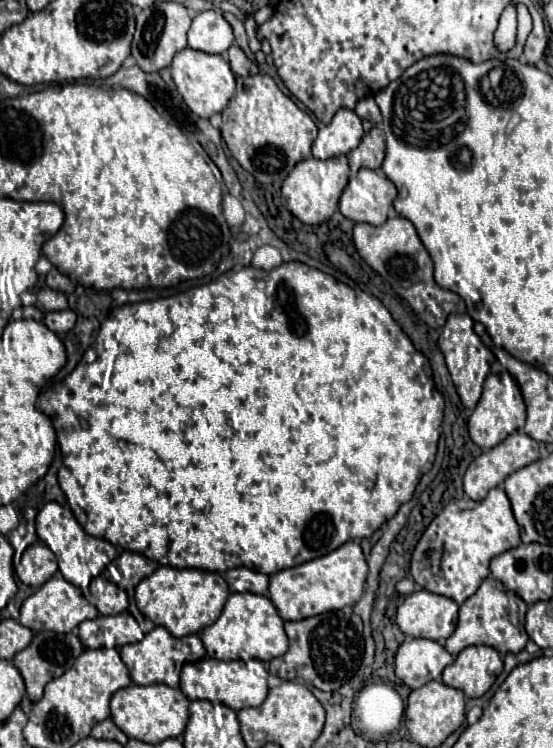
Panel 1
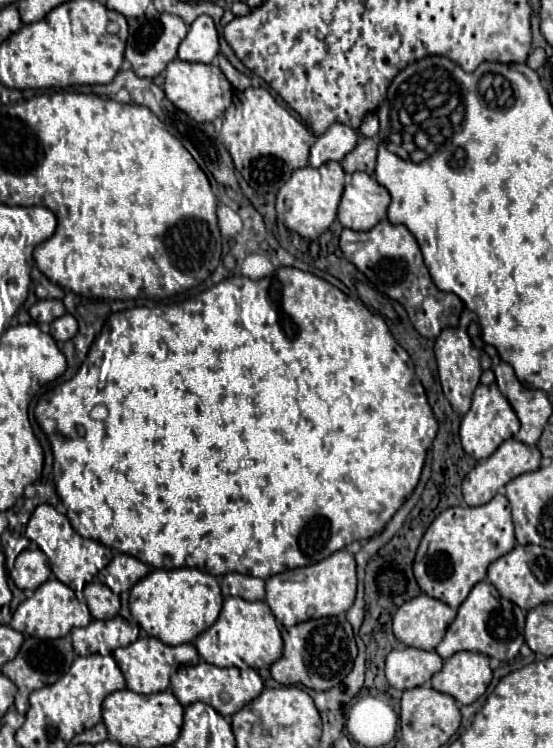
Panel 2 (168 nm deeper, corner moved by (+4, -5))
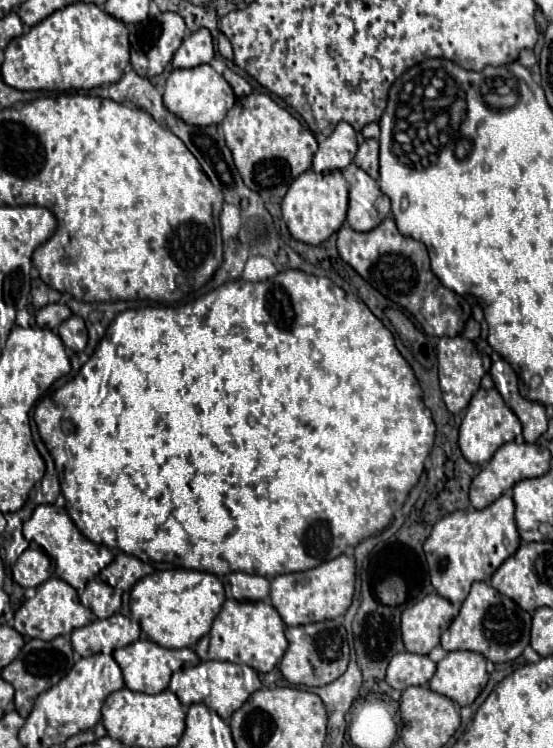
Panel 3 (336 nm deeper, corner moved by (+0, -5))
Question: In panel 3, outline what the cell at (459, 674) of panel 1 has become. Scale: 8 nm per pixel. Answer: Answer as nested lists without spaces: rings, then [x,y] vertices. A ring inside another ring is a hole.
[[[449,652],[437,662],[437,672],[429,682],[433,692],[439,692],[459,706],[469,706],[487,686],[487,660],[477,652]]]

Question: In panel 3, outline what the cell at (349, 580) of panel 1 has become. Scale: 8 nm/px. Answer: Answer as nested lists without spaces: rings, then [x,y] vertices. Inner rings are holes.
[[[341,554],[317,568],[293,574],[281,574],[271,580],[271,604],[287,626],[333,620],[343,616],[351,606],[355,592],[355,558]]]

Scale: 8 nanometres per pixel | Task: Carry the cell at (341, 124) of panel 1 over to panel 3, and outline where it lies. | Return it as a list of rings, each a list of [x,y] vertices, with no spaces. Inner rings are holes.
[[[339,122],[333,134],[319,142],[319,150],[313,156],[313,170],[343,170],[358,150],[356,134],[347,122]]]

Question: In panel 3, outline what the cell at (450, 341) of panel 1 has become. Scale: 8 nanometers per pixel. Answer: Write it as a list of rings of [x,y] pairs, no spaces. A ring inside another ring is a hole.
[[[443,336],[437,344],[437,362],[439,362],[439,382],[441,382],[441,390],[443,390],[443,400],[449,408],[449,412],[457,414],[463,412],[469,404],[469,400],[473,398],[473,394],[479,390],[481,378],[485,374],[483,368],[483,360],[477,354],[477,348],[471,340],[463,338],[463,336]]]

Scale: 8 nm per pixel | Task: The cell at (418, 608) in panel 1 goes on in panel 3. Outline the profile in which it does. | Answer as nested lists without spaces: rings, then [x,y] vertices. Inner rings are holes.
[[[429,594],[401,614],[401,638],[415,654],[429,654],[439,646],[441,634],[449,628],[459,610],[439,594]]]

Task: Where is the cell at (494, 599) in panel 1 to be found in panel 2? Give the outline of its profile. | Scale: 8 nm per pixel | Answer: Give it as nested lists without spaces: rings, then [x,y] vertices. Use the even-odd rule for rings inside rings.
[[[483,580],[473,586],[473,590],[465,598],[465,602],[459,606],[457,618],[447,628],[447,634],[439,642],[435,652],[443,660],[447,660],[449,656],[453,656],[455,652],[461,652],[461,650],[479,652],[479,654],[485,654],[485,656],[497,658],[497,660],[511,660],[519,654],[519,648],[525,642],[523,626],[525,626],[525,614],[523,614],[523,618],[515,618],[513,608],[507,608],[501,604],[501,596],[499,596],[497,588]]]

